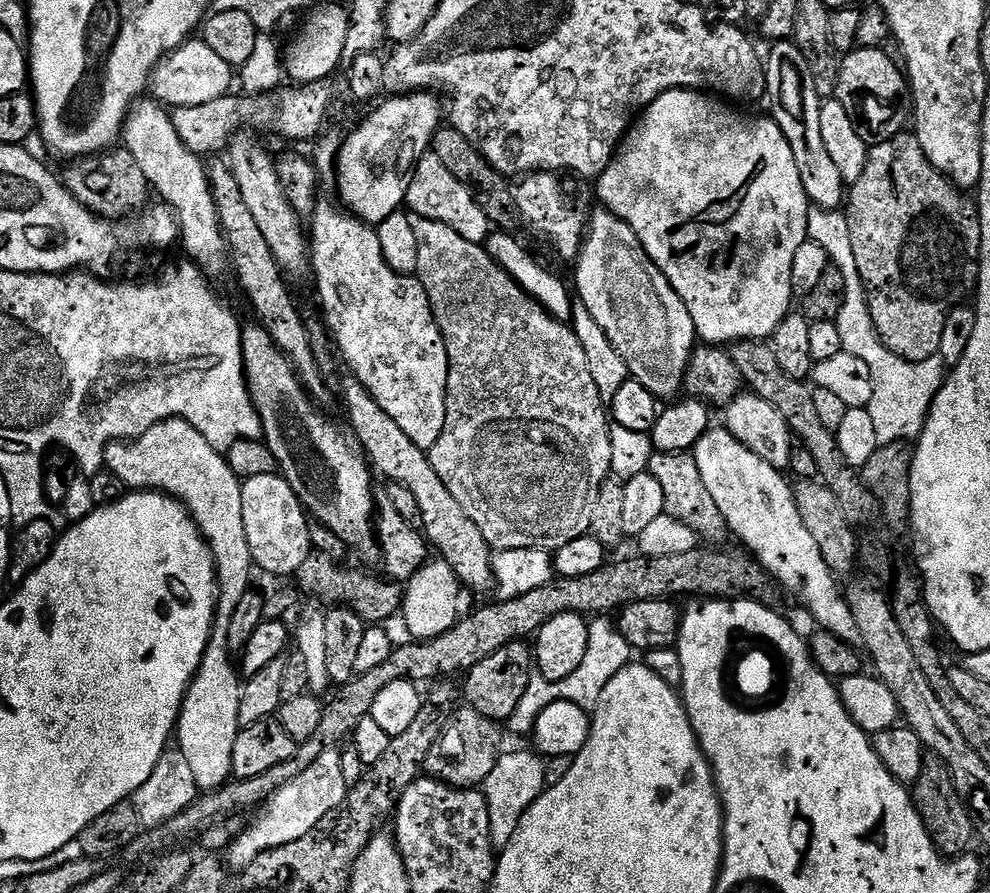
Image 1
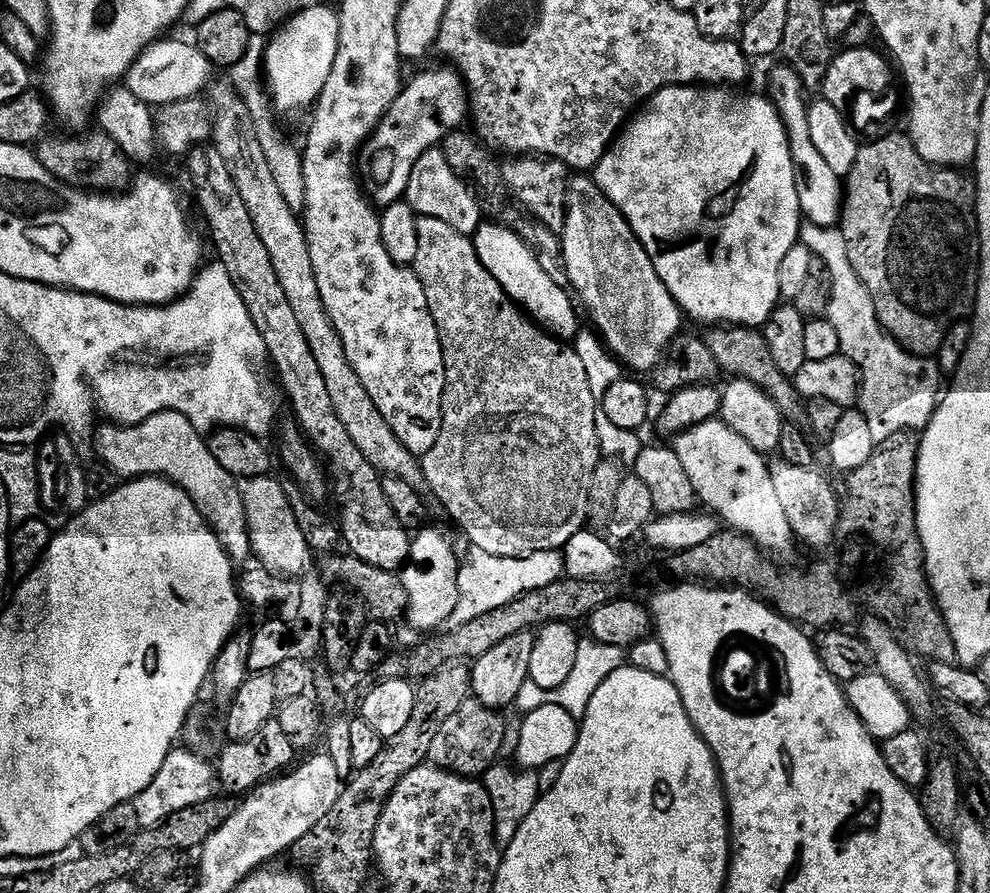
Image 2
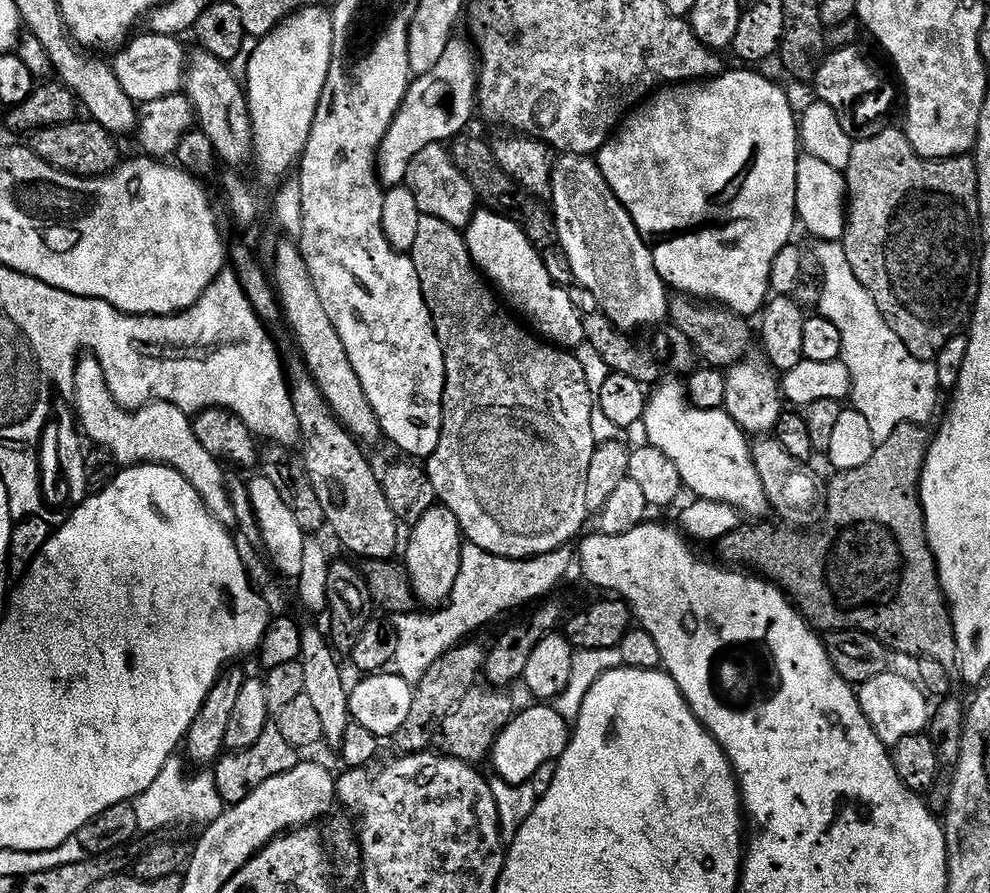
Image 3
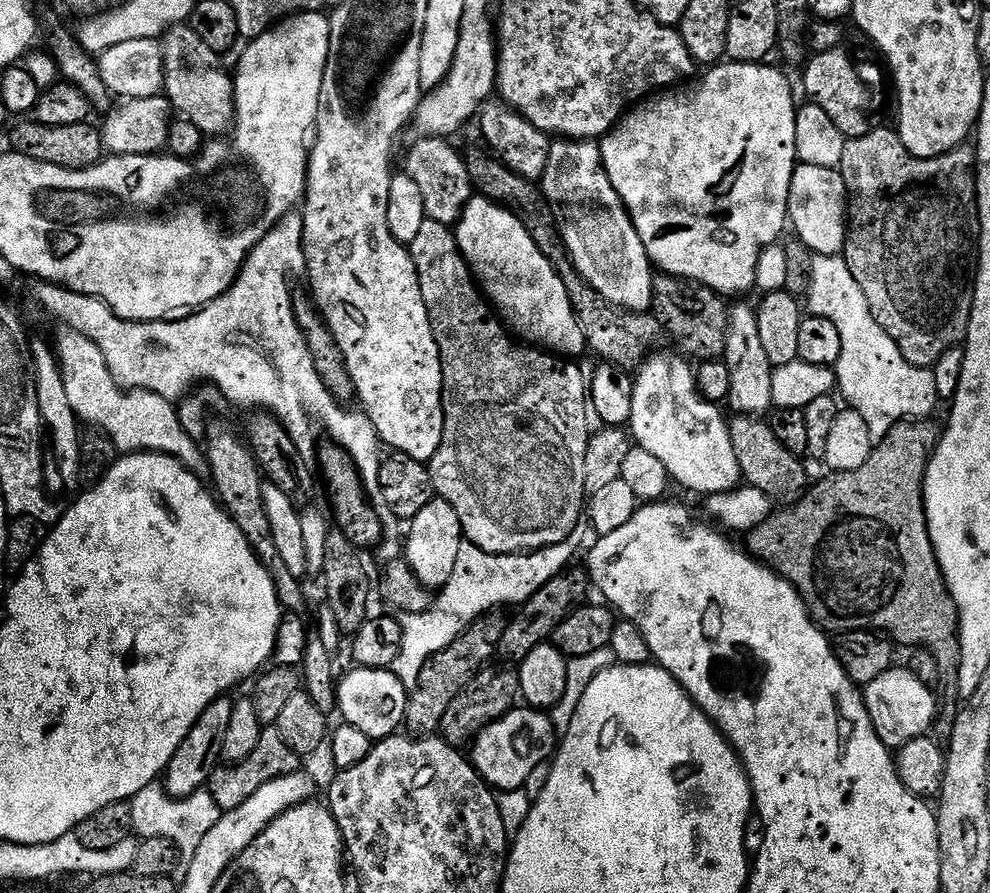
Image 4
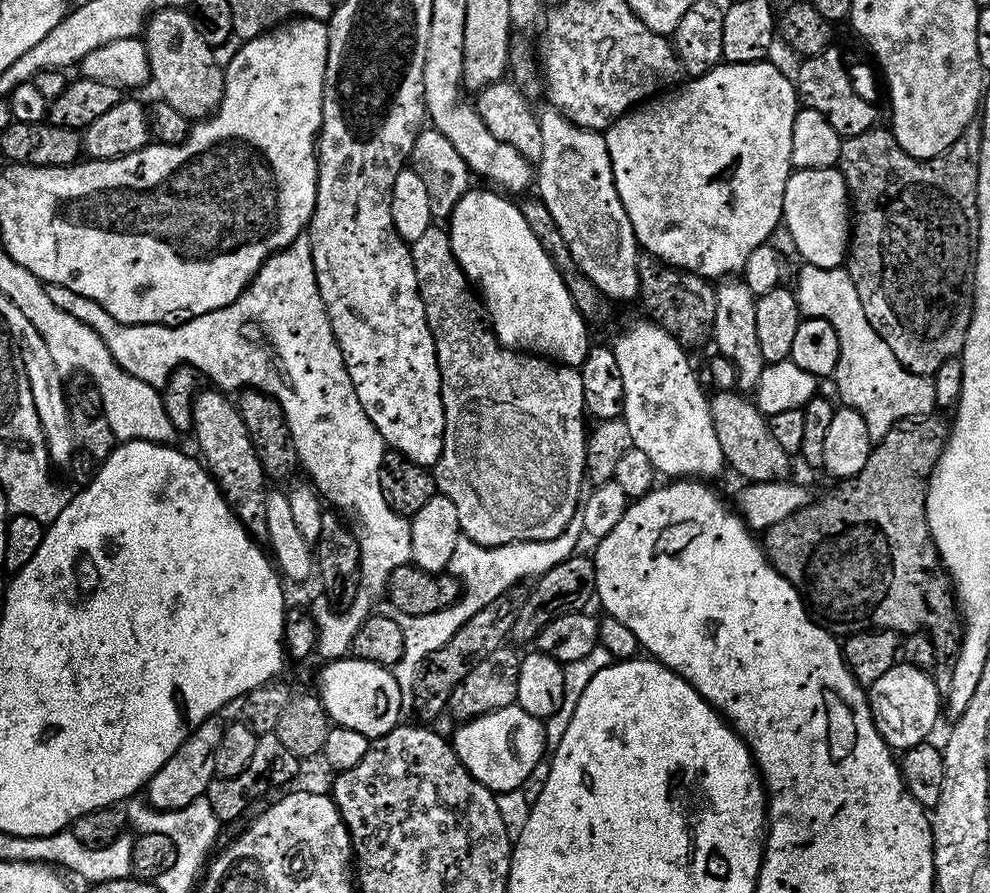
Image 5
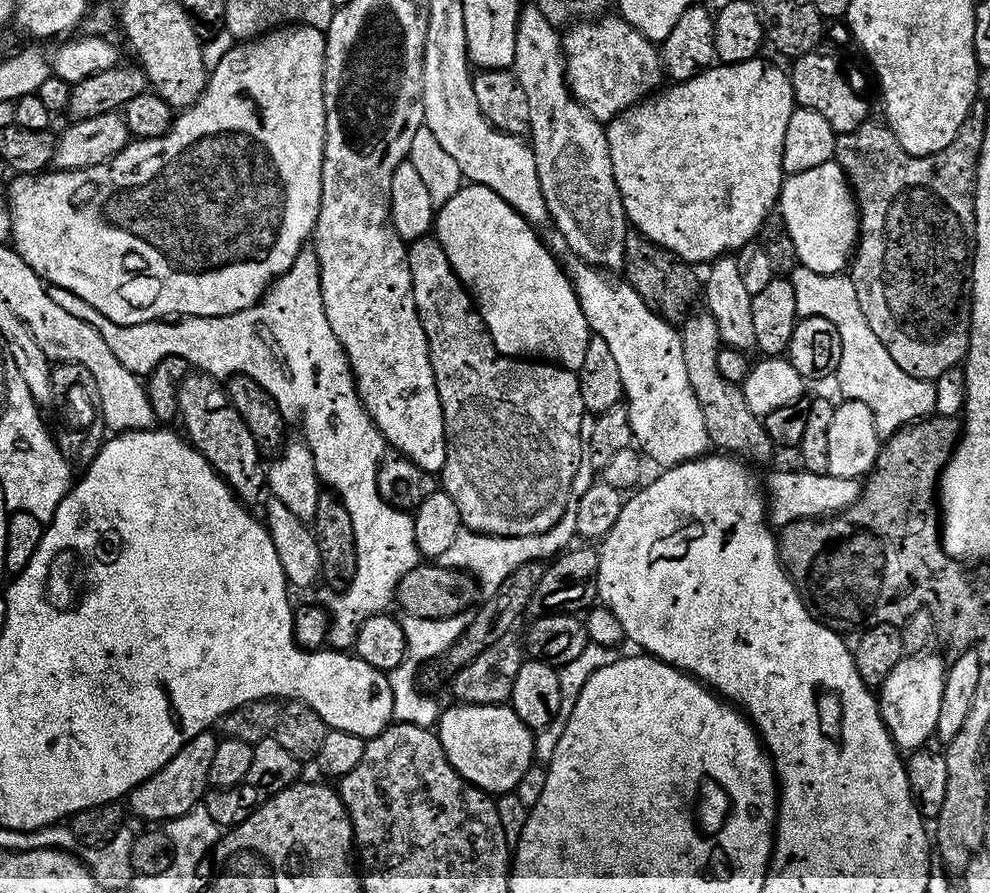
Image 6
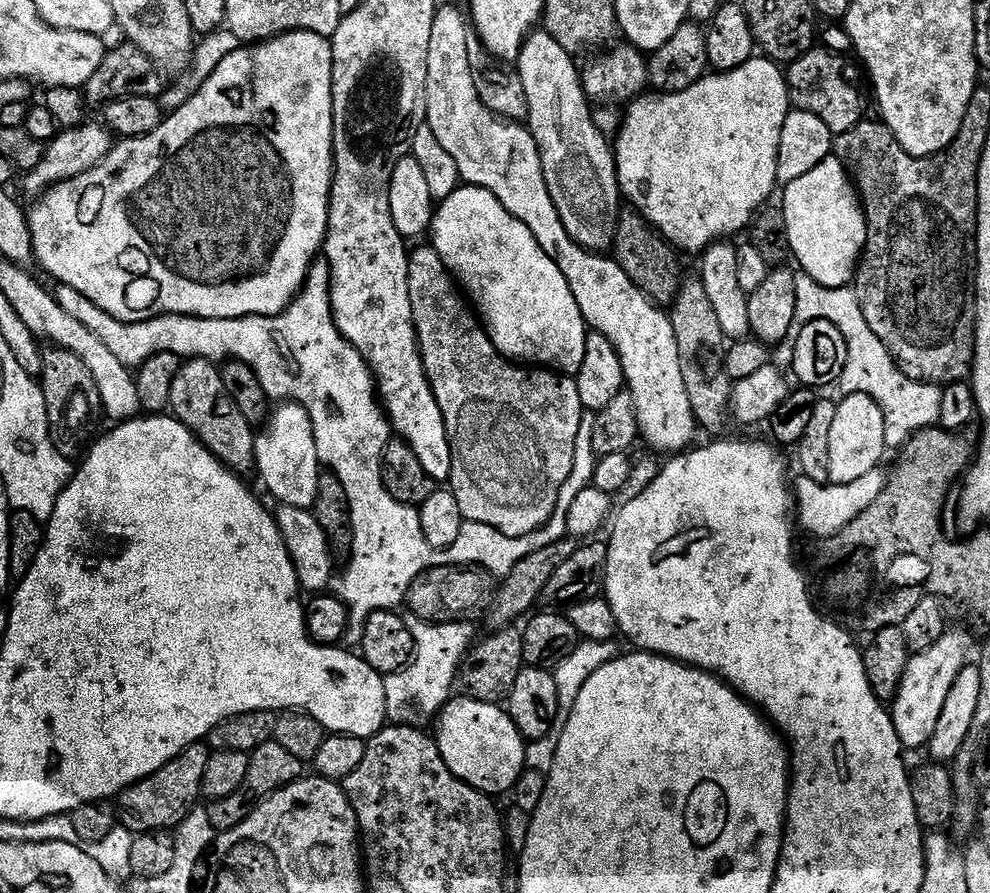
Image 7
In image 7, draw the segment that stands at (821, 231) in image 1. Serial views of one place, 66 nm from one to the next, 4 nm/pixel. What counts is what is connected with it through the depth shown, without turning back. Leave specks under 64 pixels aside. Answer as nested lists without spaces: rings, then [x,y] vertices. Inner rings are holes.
[[[800,274],[796,277],[796,293],[797,323],[806,325],[810,321],[825,320],[842,330],[842,338],[846,338],[846,370],[842,370],[838,388],[849,396],[866,394],[878,402],[886,422],[886,445],[889,449],[899,450],[916,432],[939,425],[943,387],[912,380],[898,367],[878,334],[870,330],[870,322],[866,322],[860,300],[851,287],[823,288],[814,282],[814,278]]]

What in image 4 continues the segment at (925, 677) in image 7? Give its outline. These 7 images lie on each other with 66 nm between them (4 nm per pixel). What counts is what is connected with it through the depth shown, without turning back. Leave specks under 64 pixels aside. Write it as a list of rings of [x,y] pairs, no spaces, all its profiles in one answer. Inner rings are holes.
[[[894,666],[874,678],[874,682],[863,685],[864,705],[870,714],[870,722],[878,738],[890,750],[898,750],[906,742],[925,735],[933,727],[938,711],[938,700],[929,685],[918,682],[918,678],[906,666]]]

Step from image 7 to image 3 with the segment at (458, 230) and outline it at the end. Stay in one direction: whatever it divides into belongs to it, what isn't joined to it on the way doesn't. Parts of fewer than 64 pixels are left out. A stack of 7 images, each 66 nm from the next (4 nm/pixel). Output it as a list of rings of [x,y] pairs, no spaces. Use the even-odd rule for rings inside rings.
[[[478,210],[468,223],[464,240],[476,267],[495,285],[499,295],[531,325],[535,335],[565,350],[576,350],[584,344],[584,322],[581,313],[576,313],[573,293],[550,278],[542,258],[519,224],[496,212]]]

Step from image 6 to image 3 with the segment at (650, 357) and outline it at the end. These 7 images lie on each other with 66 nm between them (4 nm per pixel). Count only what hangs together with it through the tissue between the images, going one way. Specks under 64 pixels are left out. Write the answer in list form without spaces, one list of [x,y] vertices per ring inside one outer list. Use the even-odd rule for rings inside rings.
[[[668,378],[655,385],[644,411],[643,428],[648,435],[647,443],[662,450],[662,454],[678,466],[681,485],[687,491],[689,488],[693,497],[726,502],[748,518],[760,518],[764,511],[769,511],[766,490],[754,466],[749,437],[723,408],[702,410],[692,405],[679,379]]]

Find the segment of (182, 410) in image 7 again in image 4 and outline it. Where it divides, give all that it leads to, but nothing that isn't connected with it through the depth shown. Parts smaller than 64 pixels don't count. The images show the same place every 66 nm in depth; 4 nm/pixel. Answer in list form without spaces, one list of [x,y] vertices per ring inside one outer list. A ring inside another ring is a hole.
[[[213,431],[206,441],[206,468],[207,471],[212,471],[211,487],[221,508],[236,523],[238,530],[242,530],[258,562],[270,574],[276,597],[280,599],[281,609],[292,614],[303,613],[305,611],[304,588],[300,585],[303,583],[301,577],[290,574],[290,570],[286,570],[286,562],[282,562],[282,554],[278,554],[278,546],[274,546],[274,530],[270,530],[266,502],[262,502],[262,490],[266,481],[260,467],[256,464],[256,459],[252,456],[252,449],[241,437],[239,440],[232,432]]]

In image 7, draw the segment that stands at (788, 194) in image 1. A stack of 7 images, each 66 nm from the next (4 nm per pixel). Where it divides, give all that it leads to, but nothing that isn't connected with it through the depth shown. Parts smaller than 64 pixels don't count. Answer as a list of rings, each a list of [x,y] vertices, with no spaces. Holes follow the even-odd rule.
[[[753,58],[747,60],[742,66],[738,66],[729,72],[717,72],[705,75],[694,86],[690,86],[681,92],[667,94],[641,94],[627,105],[623,113],[620,130],[614,137],[614,151],[616,153],[616,173],[620,183],[620,191],[623,199],[628,200],[633,209],[639,212],[669,244],[677,249],[685,248],[688,252],[703,253],[704,249],[717,242],[727,241],[735,232],[740,232],[749,227],[753,215],[769,203],[772,191],[778,188],[776,175],[778,174],[778,146],[782,142],[782,126],[786,122],[790,111],[790,97],[788,94],[788,82],[781,65],[775,60],[767,58]]]

